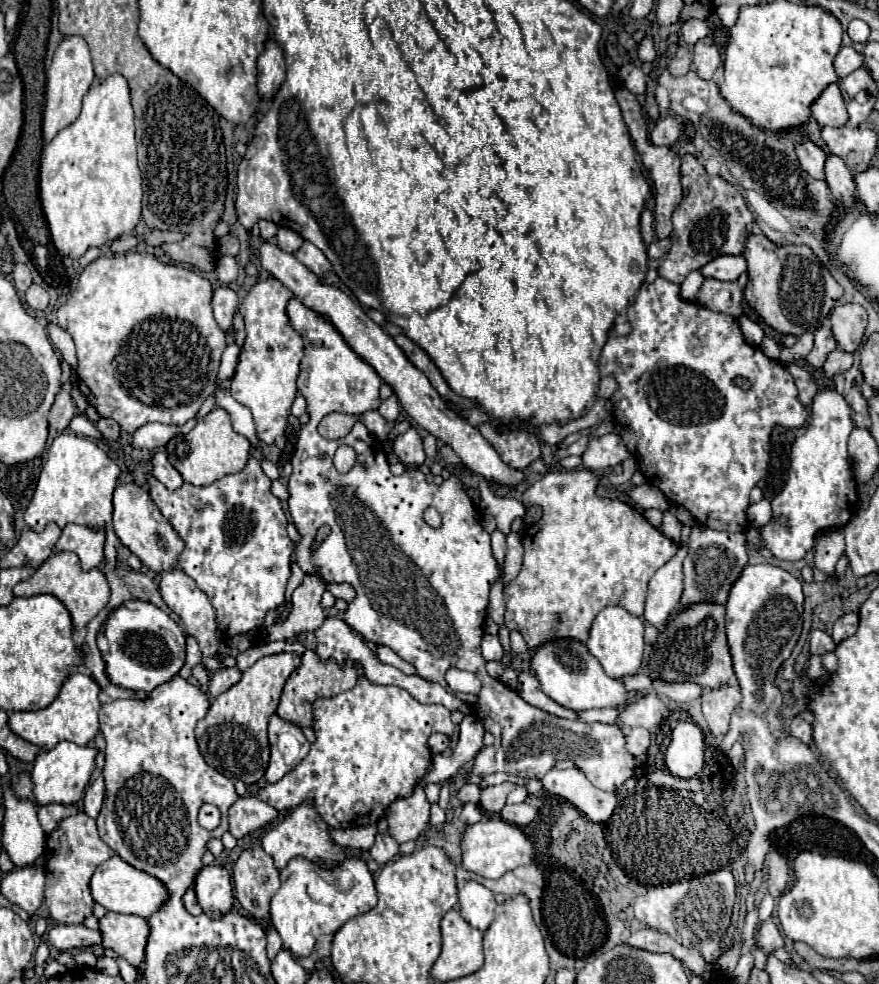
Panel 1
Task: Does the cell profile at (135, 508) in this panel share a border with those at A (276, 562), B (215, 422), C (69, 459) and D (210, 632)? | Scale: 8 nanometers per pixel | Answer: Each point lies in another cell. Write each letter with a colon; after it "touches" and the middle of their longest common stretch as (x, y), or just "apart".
A: touches (170, 525)
B: apart
C: touches (112, 503)
D: touches (168, 570)

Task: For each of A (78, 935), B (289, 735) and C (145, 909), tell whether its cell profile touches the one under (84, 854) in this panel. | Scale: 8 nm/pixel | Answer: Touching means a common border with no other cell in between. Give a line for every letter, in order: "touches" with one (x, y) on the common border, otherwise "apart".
A: touches (68, 924)
B: apart
C: touches (92, 876)

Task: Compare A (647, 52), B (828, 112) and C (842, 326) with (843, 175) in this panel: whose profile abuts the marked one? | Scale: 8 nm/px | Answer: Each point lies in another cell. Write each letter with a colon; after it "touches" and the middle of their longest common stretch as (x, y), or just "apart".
A: apart
B: apart
C: apart

